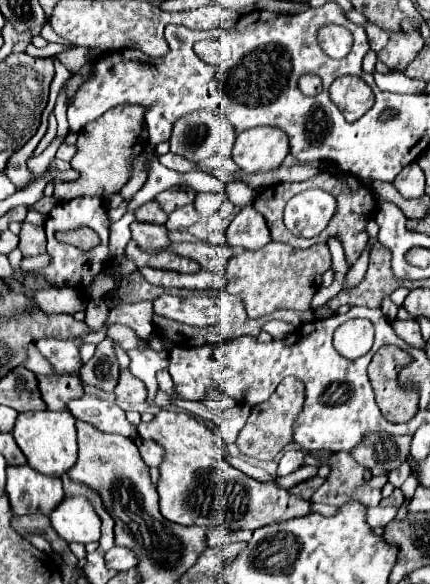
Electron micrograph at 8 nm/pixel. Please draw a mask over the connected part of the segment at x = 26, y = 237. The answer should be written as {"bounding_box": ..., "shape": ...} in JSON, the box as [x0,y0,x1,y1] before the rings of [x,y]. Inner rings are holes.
{"bounding_box":[19,222,45,256],"shape":[[[23,222],[21,234],[19,234],[19,248],[23,250],[23,256],[37,256],[45,252],[45,232],[41,226]]]}

